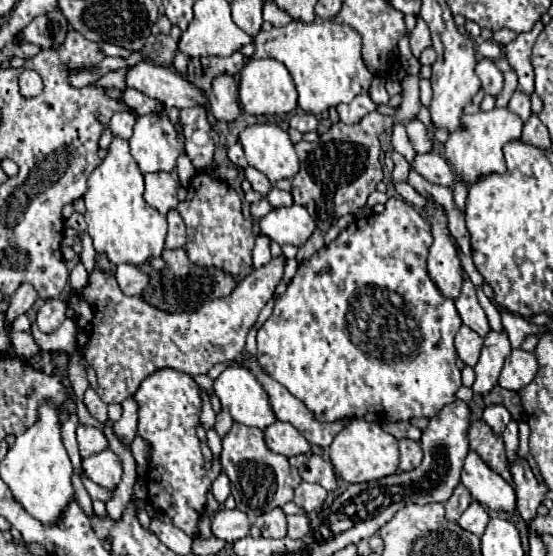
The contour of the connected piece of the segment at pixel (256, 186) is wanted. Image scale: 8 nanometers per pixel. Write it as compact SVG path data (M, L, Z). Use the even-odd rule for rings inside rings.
M246 167L244 175L246 175L246 179L248 179L248 183L252 185L254 191L258 191L258 193L262 193L262 195L268 195L268 193L270 193L272 183L268 181L268 177L266 177L264 173L260 173L260 171L254 169L254 167Z

